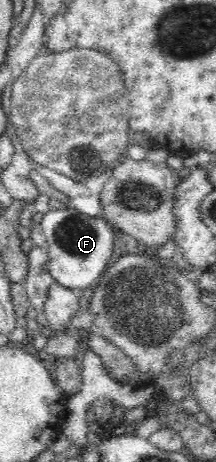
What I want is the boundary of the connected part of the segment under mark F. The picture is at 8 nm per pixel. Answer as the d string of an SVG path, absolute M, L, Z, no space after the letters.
M70 206L64 210L48 211L38 226L45 236L49 257L45 272L63 287L76 292L93 287L107 269L115 247L115 233L111 225L101 216L88 217Z

